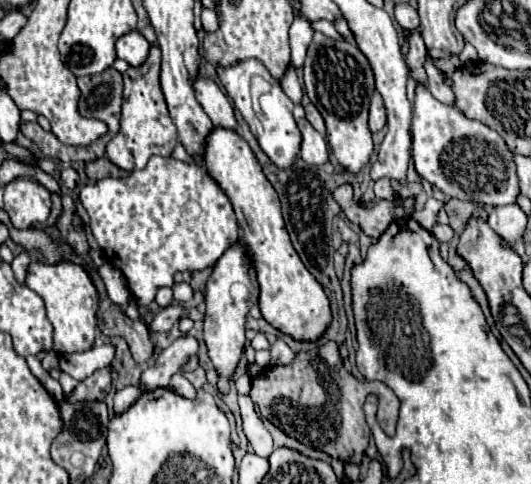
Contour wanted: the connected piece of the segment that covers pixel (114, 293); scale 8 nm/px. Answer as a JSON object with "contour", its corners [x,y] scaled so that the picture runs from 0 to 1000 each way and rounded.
{"contour":[[[200,543],[200,548],[192,548],[185,556],[185,564],[188,564],[188,572],[192,572],[196,589],[200,589],[200,605],[203,605],[207,622],[218,626],[218,630],[226,630],[226,634],[241,630],[245,601],[241,601],[234,568],[226,568],[226,556],[218,556],[218,552],[211,552],[211,548]]]}

